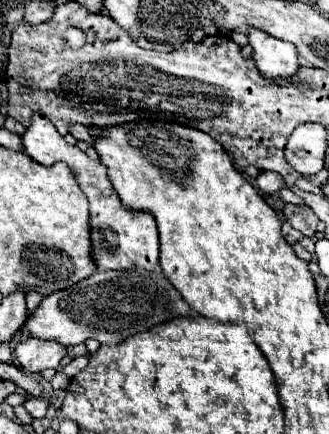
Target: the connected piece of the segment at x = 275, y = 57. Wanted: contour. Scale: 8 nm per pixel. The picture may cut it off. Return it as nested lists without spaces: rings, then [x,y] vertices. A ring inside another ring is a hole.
[[[249,28],[249,44],[253,46],[253,62],[265,78],[291,78],[297,68],[297,50],[289,42],[281,42],[259,28]]]

